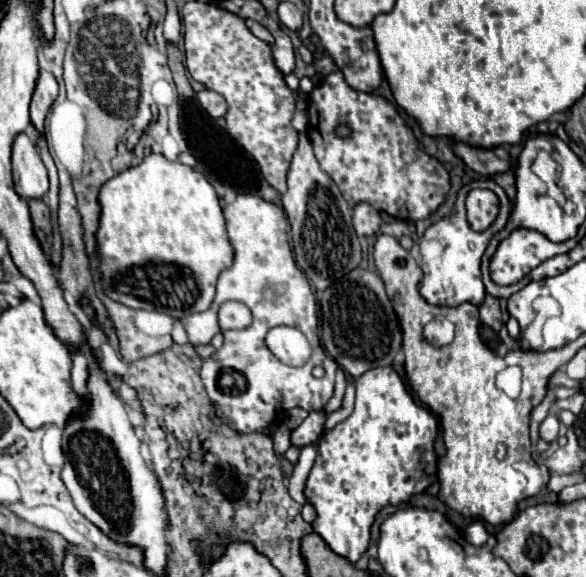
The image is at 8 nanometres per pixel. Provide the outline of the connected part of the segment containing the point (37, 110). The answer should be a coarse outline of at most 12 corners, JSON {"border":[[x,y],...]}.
{"border":[[40,71],[30,105],[32,125],[44,137],[44,119],[56,101],[58,83]]}

